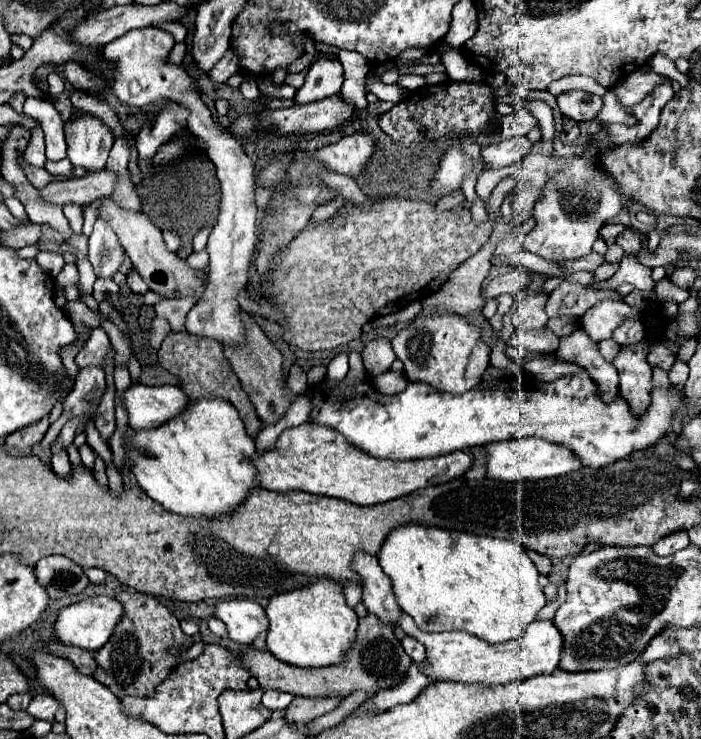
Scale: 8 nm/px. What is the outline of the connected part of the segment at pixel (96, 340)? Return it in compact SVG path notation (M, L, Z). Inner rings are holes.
M102 327L94 329L92 335L90 335L90 341L86 341L84 349L78 353L76 357L76 365L79 368L85 367L106 367L106 359L108 359L108 353L110 353L112 345L110 345L110 339L106 335L106 331Z

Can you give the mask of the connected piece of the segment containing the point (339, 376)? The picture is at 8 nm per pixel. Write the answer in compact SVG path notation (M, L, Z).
M338 353L330 365L328 365L328 371L326 371L326 379L328 381L342 381L348 373L348 353Z

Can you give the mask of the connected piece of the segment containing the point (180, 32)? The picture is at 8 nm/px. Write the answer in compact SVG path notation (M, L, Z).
M160 23L160 25L156 25L156 27L168 31L178 43L182 43L184 37L186 37L186 27L184 27L182 23Z

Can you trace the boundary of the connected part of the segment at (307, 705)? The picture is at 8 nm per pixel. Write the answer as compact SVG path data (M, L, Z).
M294 697L290 707L284 711L284 719L288 723L308 723L340 705L338 697L326 699L308 699L308 697Z

